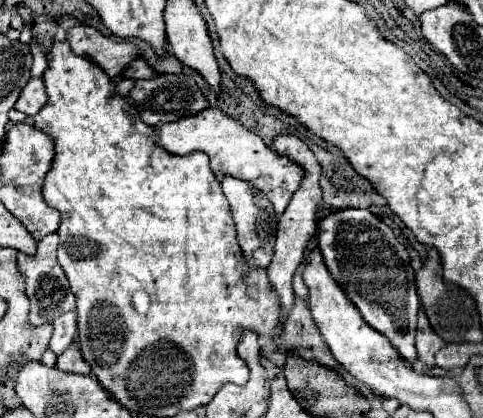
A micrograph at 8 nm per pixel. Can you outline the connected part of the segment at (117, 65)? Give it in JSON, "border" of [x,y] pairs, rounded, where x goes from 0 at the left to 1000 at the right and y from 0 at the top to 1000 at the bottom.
{"border":[[[153,62],[141,72],[137,96],[157,129],[178,129],[199,153],[219,163],[228,187],[244,187],[253,167],[286,139],[286,110],[265,96],[232,96],[190,62]]]}

